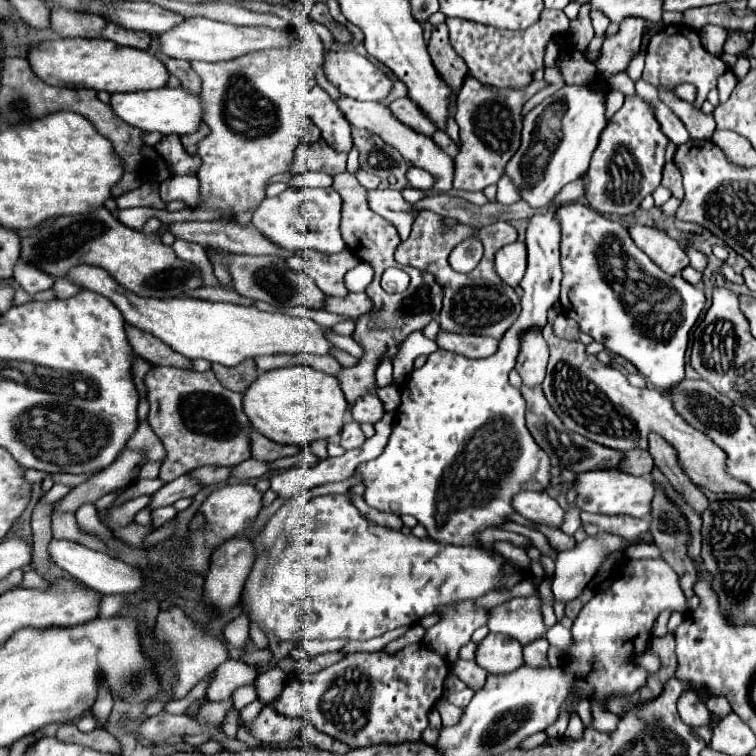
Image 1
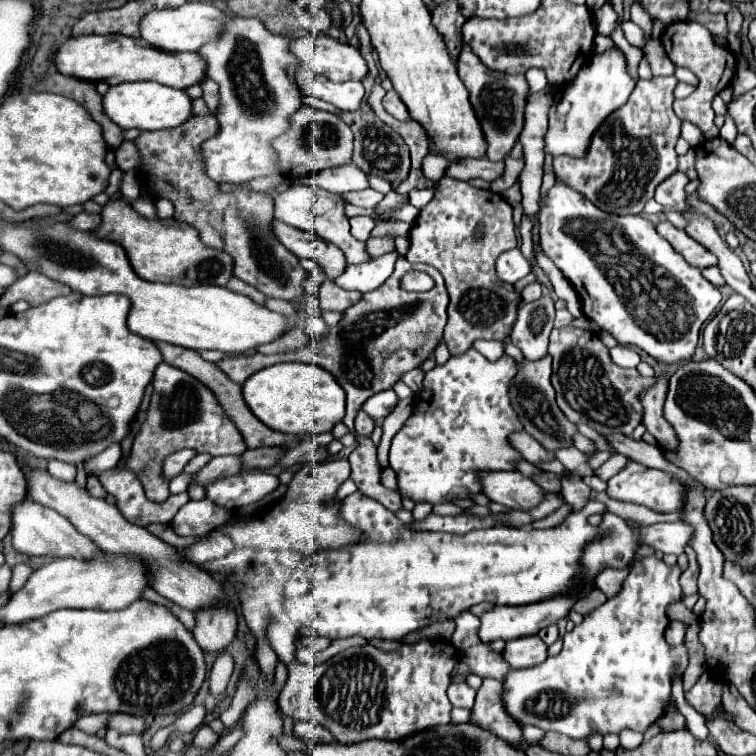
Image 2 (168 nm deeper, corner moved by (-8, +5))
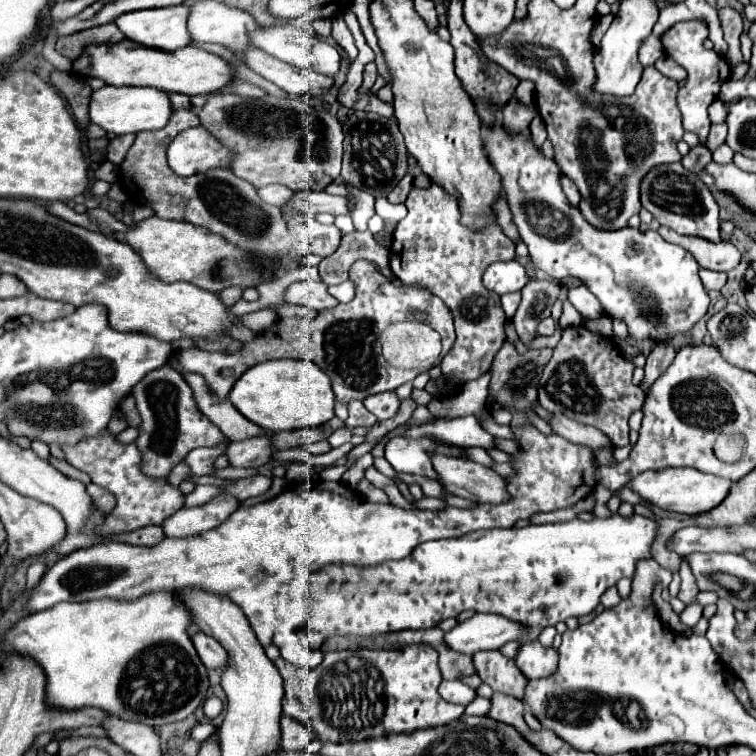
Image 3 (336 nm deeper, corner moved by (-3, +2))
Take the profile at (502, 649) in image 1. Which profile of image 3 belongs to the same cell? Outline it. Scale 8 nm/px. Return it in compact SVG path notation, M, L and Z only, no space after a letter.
M538 641L522 645L514 659L516 667L526 675L526 679L540 679L554 673L558 663L558 653L552 647L542 647Z

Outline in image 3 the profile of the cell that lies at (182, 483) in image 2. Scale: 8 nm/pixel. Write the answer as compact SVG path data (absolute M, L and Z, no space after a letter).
M181 461L176 467L174 467L168 477L168 481L171 485L178 487L182 481L184 481L190 475L190 469Z

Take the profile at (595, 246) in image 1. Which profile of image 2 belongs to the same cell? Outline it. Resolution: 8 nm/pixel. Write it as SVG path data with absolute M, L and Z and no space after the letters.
M555 184L553 188L549 188L545 200L541 202L541 210L539 210L539 224L541 224L541 248L543 252L557 264L557 268L565 274L565 278L575 286L577 294L583 300L583 312L589 320L597 322L601 330L611 332L619 344L629 344L629 346L639 346L641 350L645 350L649 356L665 362L665 364L673 364L673 362L685 362L693 358L697 340L699 340L699 330L703 326L703 322L715 312L715 308L721 302L721 292L719 288L715 288L709 280L703 278L701 270L687 264L685 258L665 240L655 232L655 224L651 220L645 220L641 216L611 216L603 210L599 210L597 206L593 206L591 202L587 202L587 198L583 198L583 194L579 194L577 190L573 190L571 186L565 184Z

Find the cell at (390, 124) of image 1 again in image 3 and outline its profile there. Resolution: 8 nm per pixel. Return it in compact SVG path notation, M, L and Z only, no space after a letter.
M248 49L242 57L250 65L252 71L256 71L264 79L272 81L274 85L278 85L288 95L322 97L334 85L332 77L320 75L312 69L298 69L294 65L282 63L276 57L270 57L268 53L264 53L262 49Z

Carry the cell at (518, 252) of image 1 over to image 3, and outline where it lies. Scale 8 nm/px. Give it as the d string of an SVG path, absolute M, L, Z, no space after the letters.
M516 259L506 263L494 263L484 273L484 285L498 295L520 291L526 283L528 283L526 269Z

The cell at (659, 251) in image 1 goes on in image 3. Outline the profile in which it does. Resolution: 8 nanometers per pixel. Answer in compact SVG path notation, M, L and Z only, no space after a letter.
M660 227L658 233L662 235L662 239L682 245L686 247L694 259L698 261L700 267L704 269L712 269L712 271L730 271L738 265L740 261L740 251L730 243L730 241L720 241L720 243L710 243L706 239L700 237L686 237L686 235L678 235L676 231L668 229L668 227Z

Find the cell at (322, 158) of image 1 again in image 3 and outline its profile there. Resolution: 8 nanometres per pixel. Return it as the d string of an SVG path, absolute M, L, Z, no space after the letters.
M214 93L206 99L198 117L206 131L236 151L232 171L256 189L280 183L292 191L320 191L340 177L342 125L334 115L324 109L312 109L302 99L278 99L272 95L262 101L248 99L248 129L242 129L246 127L246 99L232 93Z

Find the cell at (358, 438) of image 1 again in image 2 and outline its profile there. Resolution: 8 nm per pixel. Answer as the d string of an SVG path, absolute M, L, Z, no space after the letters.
M359 410L359 412L357 412L357 418L355 418L355 432L361 434L361 436L371 436L373 428L375 428L373 418L371 418L367 412Z

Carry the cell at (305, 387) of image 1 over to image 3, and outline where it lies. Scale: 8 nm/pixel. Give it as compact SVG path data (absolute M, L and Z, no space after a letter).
M274 359L254 365L236 381L228 399L246 419L272 433L320 427L334 417L334 393L326 373L300 359Z

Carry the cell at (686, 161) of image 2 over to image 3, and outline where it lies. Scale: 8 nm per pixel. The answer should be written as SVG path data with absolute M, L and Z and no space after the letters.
M702 145L692 147L690 153L682 157L682 165L684 165L688 171L692 171L692 173L704 171L704 165L710 163L710 161L712 161L712 153L710 153L706 147L702 147Z

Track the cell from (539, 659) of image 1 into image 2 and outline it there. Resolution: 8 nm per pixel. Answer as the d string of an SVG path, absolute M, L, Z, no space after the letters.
M551 624L551 626L543 628L543 630L539 630L539 638L541 638L547 646L551 646L551 644L559 638L559 628L557 628L557 624Z

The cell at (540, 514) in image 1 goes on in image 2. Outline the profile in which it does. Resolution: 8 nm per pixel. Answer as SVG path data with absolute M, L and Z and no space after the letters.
M517 470L479 472L479 484L481 492L493 502L515 510L527 510L535 506L539 498L543 498L543 490L531 478L525 478Z

